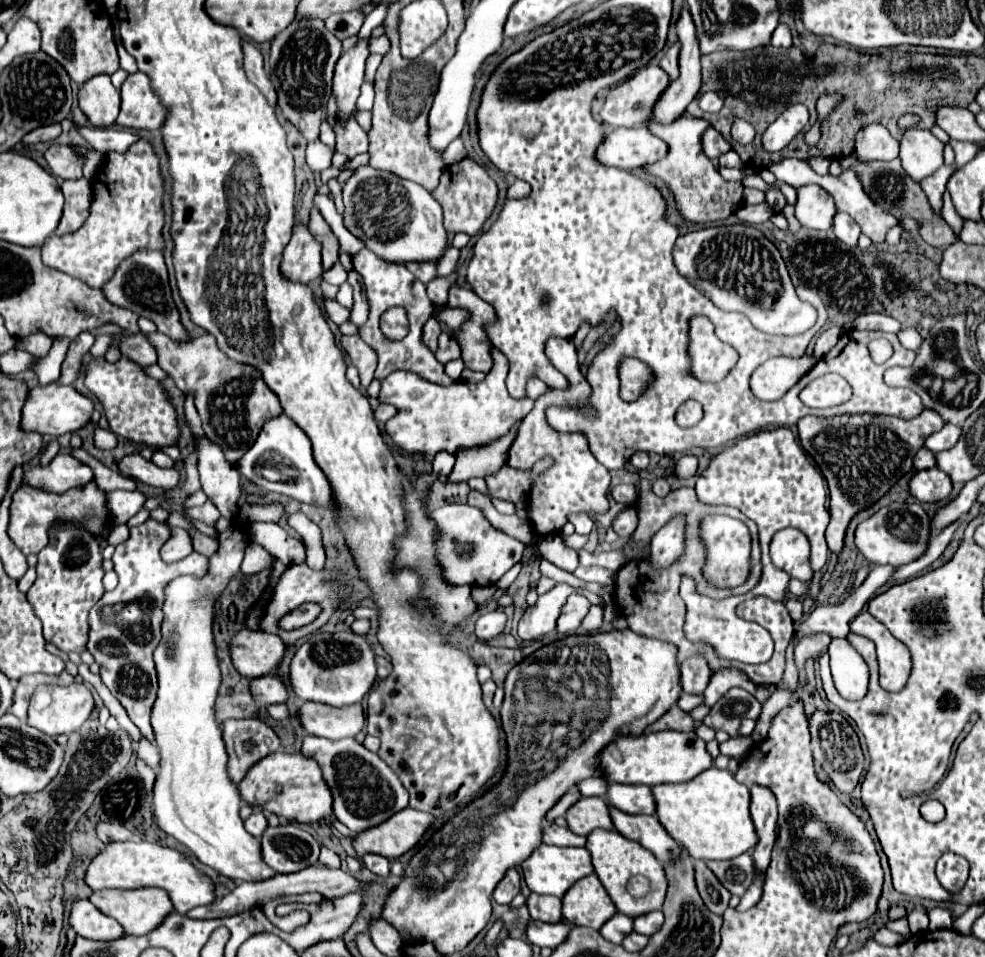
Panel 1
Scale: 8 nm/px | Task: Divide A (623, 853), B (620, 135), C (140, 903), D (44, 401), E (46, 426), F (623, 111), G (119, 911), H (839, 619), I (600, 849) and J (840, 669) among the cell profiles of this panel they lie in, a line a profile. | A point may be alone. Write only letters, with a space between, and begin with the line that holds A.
A I
B
C G
D E
F
H
J

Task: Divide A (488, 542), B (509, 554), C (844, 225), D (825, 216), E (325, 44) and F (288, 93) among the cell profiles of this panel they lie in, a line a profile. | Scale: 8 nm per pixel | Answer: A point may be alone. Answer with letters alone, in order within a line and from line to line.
A B
C
D
E F

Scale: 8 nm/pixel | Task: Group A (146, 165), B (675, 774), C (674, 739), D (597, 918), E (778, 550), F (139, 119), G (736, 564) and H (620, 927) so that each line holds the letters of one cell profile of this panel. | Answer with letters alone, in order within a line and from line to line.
A
B C
D
E
F
G
H

